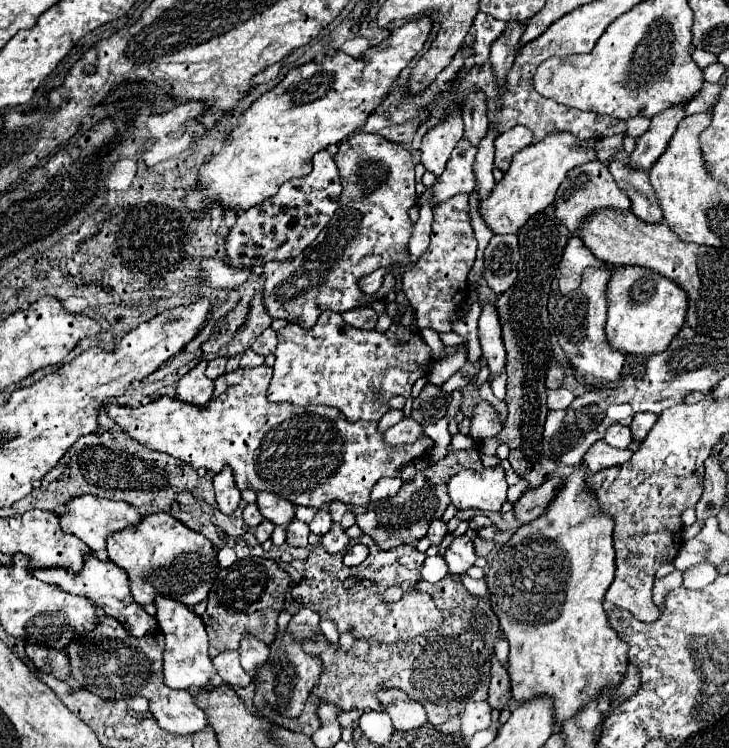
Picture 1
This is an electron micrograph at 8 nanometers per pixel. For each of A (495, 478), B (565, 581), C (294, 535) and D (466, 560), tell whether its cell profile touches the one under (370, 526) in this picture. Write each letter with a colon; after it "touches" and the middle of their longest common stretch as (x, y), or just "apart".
A: touches (455, 474)
B: apart
C: apart
D: apart

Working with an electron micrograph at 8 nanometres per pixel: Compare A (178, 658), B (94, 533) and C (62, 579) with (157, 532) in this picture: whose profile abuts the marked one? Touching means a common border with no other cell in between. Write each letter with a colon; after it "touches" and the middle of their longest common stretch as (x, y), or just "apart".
A: touches (175, 599)
B: touches (120, 530)
C: touches (128, 580)

